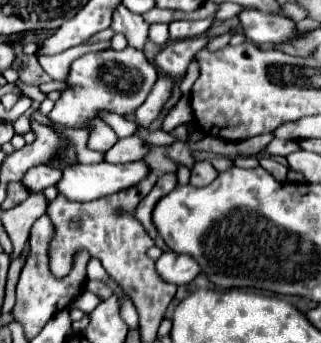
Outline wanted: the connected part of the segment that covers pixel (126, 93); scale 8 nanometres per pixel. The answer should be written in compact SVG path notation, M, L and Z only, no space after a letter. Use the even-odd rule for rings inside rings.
M125 48L121 52L117 50L103 50L103 52L91 52L75 60L67 74L67 90L61 92L61 96L55 102L55 108L47 114L47 118L57 124L53 130L57 136L67 140L67 136L59 130L59 126L65 128L81 128L91 130L89 122L93 118L99 118L101 112L115 112L115 114L133 114L151 92L151 86L155 84L155 66L145 58L143 52L135 48Z

